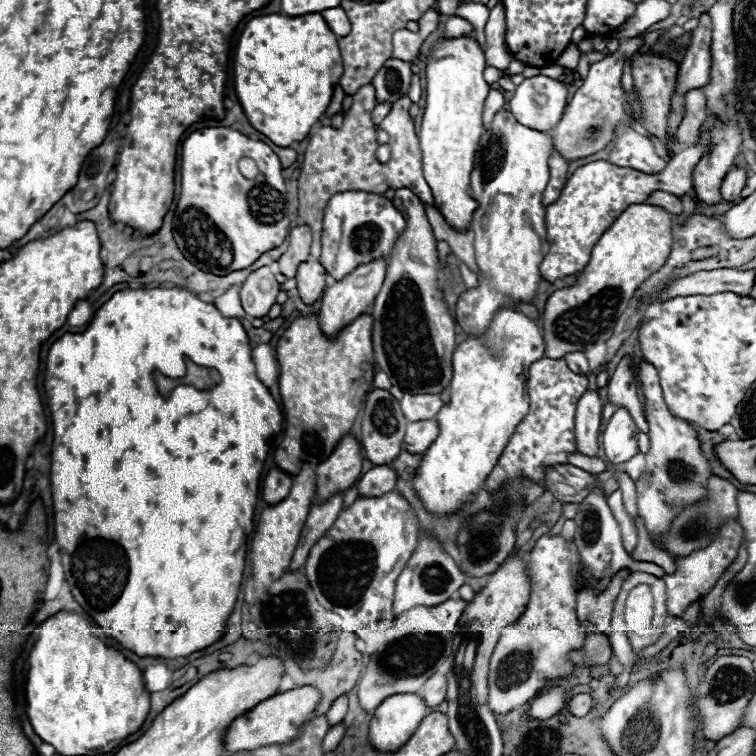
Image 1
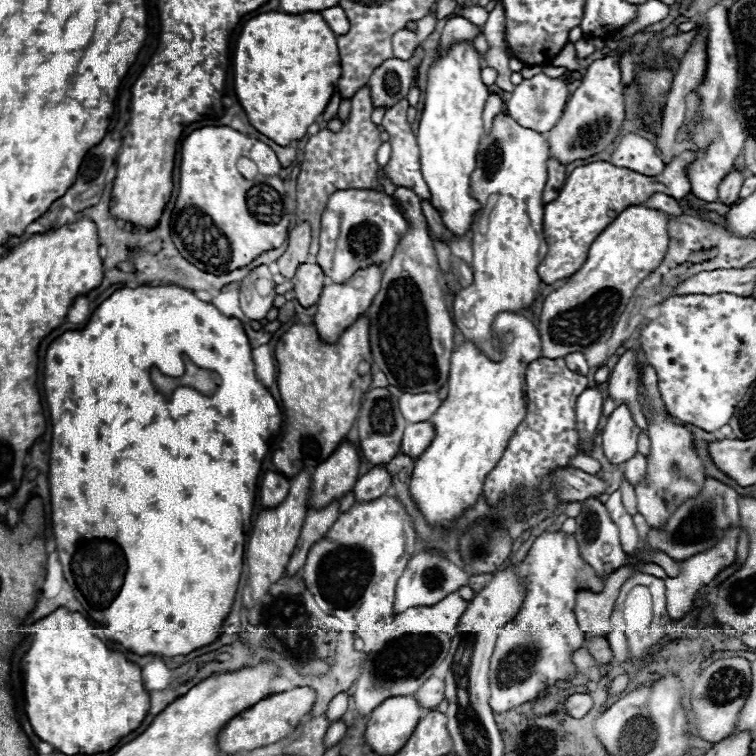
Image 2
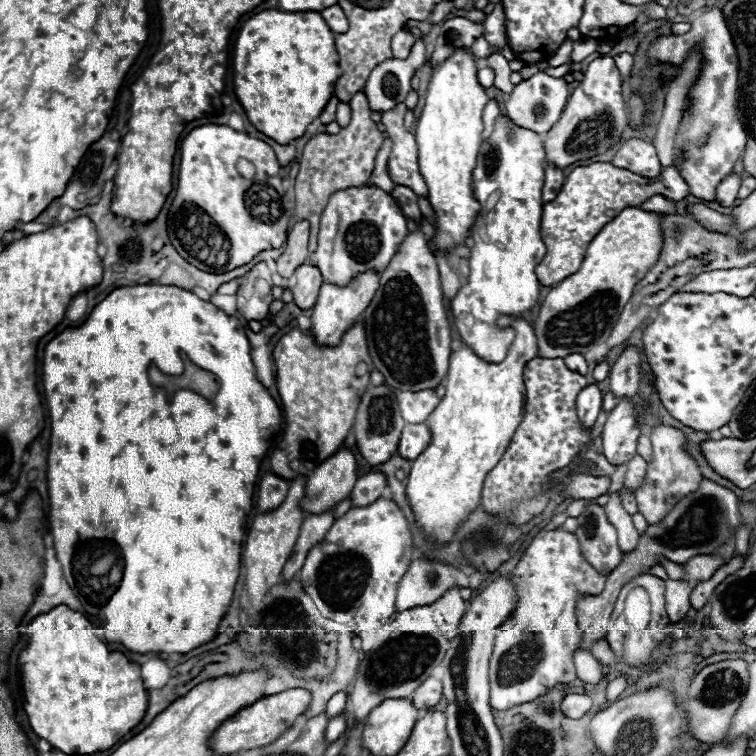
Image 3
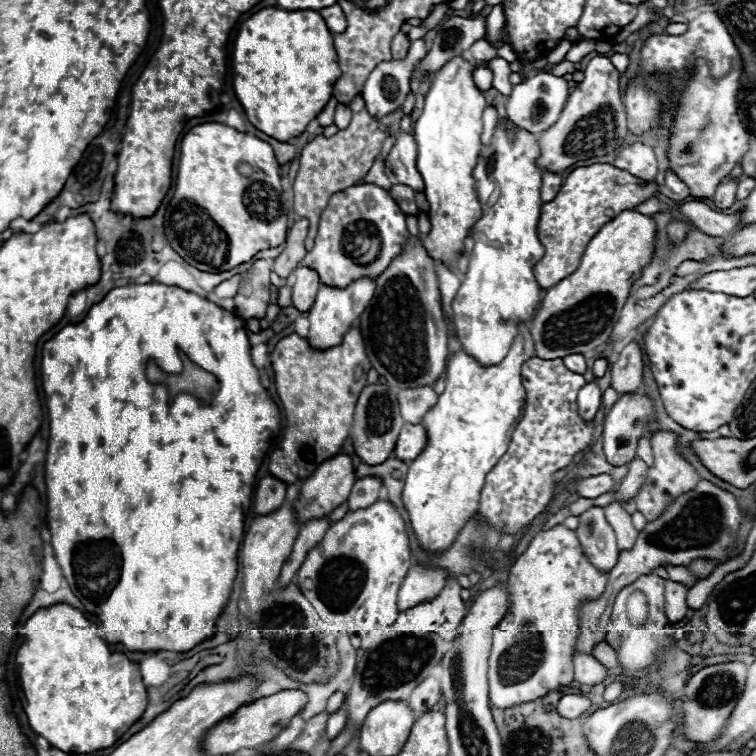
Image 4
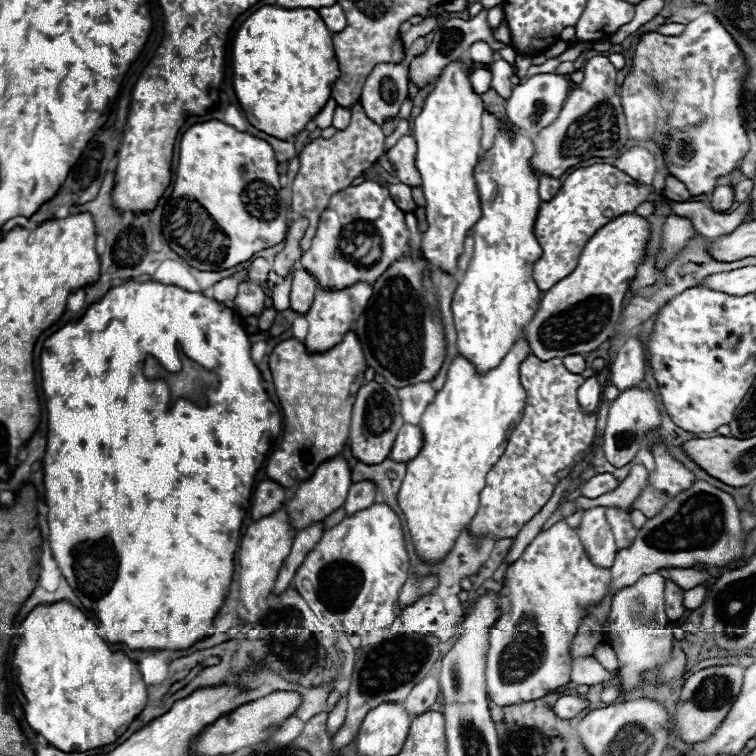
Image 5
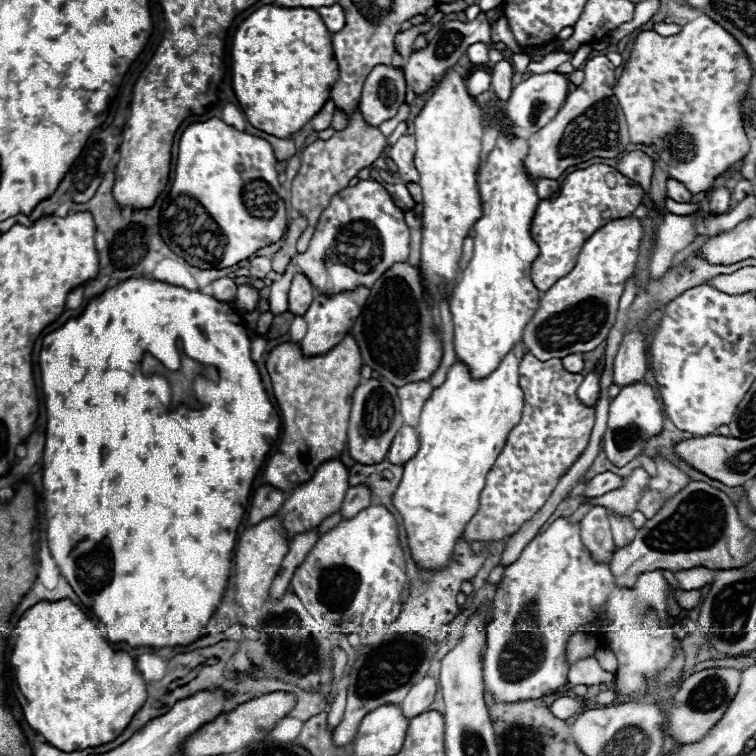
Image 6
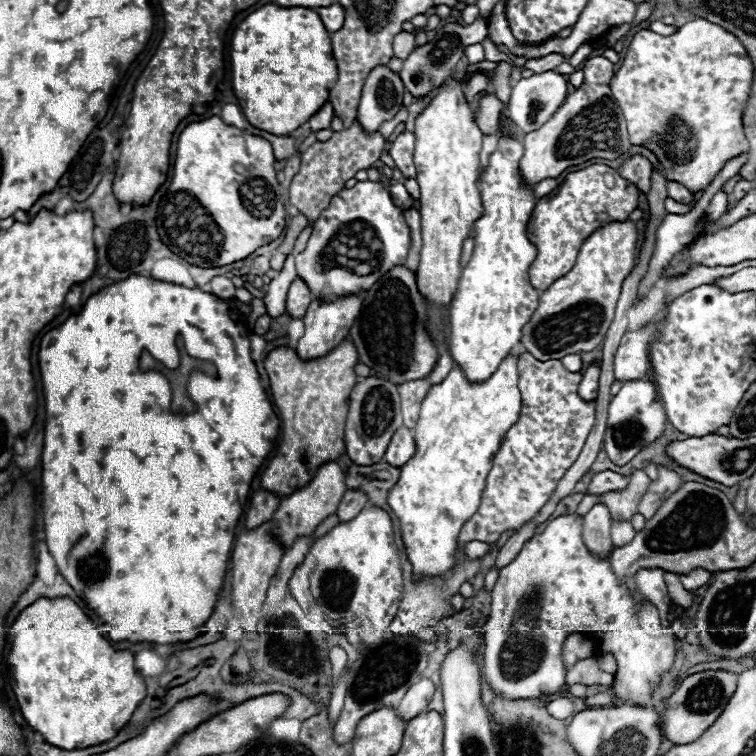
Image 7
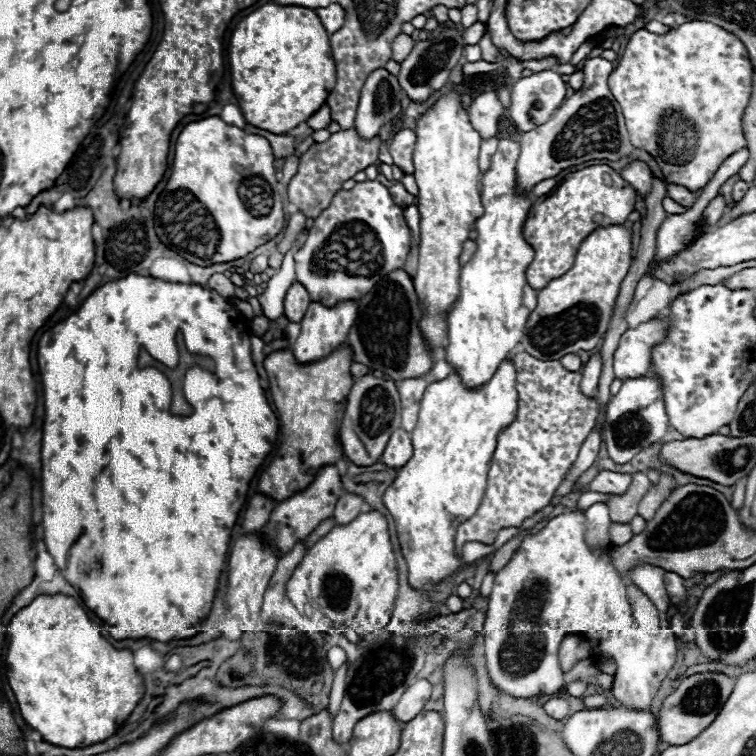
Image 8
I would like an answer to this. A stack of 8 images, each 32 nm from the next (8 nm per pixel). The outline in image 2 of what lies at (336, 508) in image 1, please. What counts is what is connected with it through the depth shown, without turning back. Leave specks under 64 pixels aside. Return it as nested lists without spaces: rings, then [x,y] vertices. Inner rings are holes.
[[[332,502],[330,506],[326,506],[324,510],[310,510],[306,514],[306,520],[302,524],[302,532],[298,538],[298,544],[290,556],[290,562],[286,564],[286,576],[294,576],[306,562],[306,556],[310,552],[310,548],[324,538],[324,534],[332,528],[332,524],[338,518],[338,502]]]

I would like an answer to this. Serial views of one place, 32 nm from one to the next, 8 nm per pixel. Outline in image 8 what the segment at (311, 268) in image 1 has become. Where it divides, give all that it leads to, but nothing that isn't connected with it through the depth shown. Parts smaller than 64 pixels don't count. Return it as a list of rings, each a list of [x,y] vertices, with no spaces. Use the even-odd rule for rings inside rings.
[[[294,282],[290,286],[290,290],[286,292],[286,298],[284,298],[284,316],[290,320],[290,322],[300,322],[308,304],[310,304],[310,296],[306,292],[306,288],[298,282]]]

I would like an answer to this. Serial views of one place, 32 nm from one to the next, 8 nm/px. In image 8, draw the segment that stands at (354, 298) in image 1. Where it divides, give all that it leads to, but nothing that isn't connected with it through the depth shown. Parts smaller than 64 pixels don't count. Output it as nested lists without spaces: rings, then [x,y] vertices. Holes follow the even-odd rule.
[[[352,300],[340,302],[334,308],[326,308],[318,302],[312,302],[300,322],[300,326],[302,326],[300,336],[296,338],[294,346],[290,348],[296,362],[308,364],[308,362],[316,362],[320,358],[326,358],[328,354],[332,354],[332,350],[336,350],[336,346],[340,346],[346,340],[348,330],[350,330],[352,322],[356,320],[356,310],[358,310],[358,302],[352,302]]]

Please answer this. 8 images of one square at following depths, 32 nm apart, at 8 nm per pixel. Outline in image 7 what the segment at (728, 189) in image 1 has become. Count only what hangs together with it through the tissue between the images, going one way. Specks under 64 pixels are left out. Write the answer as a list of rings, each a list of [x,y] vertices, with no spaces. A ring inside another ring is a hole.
[[[720,190],[712,200],[710,200],[710,206],[706,208],[706,218],[710,220],[710,222],[716,222],[720,216],[724,216],[726,214],[726,208],[728,208],[728,198],[726,198],[726,194]]]

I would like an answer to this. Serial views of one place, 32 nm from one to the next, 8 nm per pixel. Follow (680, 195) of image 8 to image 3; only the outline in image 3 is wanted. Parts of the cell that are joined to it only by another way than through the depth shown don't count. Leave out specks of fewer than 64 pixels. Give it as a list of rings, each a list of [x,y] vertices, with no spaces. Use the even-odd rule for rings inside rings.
[[[594,162],[590,166],[574,168],[566,176],[558,196],[552,202],[546,202],[542,206],[540,236],[542,242],[546,244],[546,256],[536,266],[538,282],[542,286],[552,286],[564,280],[566,276],[574,274],[582,264],[588,244],[602,230],[602,226],[614,220],[624,208],[640,206],[654,194],[662,194],[678,202],[690,194],[690,188],[674,166],[668,166],[662,172],[662,178],[652,178],[652,180],[640,178],[630,170],[616,168],[610,162]]]

